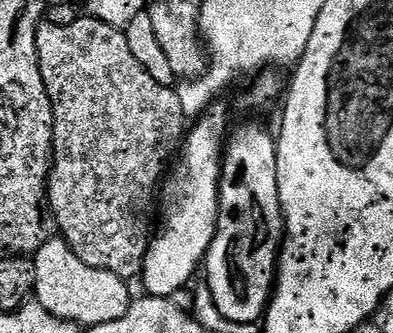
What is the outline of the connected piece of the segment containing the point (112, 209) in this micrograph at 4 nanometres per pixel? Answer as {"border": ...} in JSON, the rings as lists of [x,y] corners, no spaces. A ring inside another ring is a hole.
{"border":[[[78,18],[70,22],[70,26],[41,23],[40,29],[36,32],[36,45],[38,46],[38,62],[42,70],[42,82],[46,86],[52,103],[53,165],[52,172],[48,176],[48,204],[52,207],[55,227],[62,239],[74,250],[74,254],[78,254],[78,258],[86,262],[86,266],[94,266],[98,270],[110,270],[110,274],[121,276],[125,282],[131,281],[131,276],[139,277],[144,270],[148,241],[154,228],[154,209],[158,204],[158,185],[165,179],[166,169],[173,157],[181,151],[182,141],[186,136],[184,104],[180,101],[175,87],[167,88],[162,86],[162,82],[154,82],[154,78],[150,78],[150,74],[142,70],[138,58],[134,58],[134,54],[130,51],[130,44],[126,42],[123,31],[101,20]]]}

